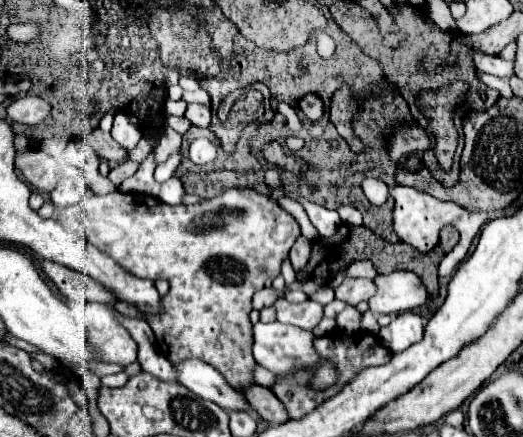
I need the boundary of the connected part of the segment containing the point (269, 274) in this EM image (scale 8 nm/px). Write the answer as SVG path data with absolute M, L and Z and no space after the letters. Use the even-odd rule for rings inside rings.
M227 188L215 198L207 198L191 206L169 206L153 196L115 190L109 192L109 196L91 196L91 202L87 204L87 214L81 210L81 206L75 206L71 212L75 212L77 220L81 222L83 236L101 252L109 254L115 262L127 266L131 274L137 274L139 278L169 282L171 288L167 296L161 298L165 314L145 316L129 304L119 301L115 308L125 316L155 324L151 326L151 330L155 334L157 348L171 364L199 358L219 370L225 380L237 390L255 384L253 368L257 366L257 362L251 354L253 330L249 322L251 296L265 286L265 280L273 280L281 274L281 264L287 260L291 246L301 236L301 228L289 212L285 212L269 196L259 194L253 188ZM91 210L97 210L97 214L101 216L89 216Z

